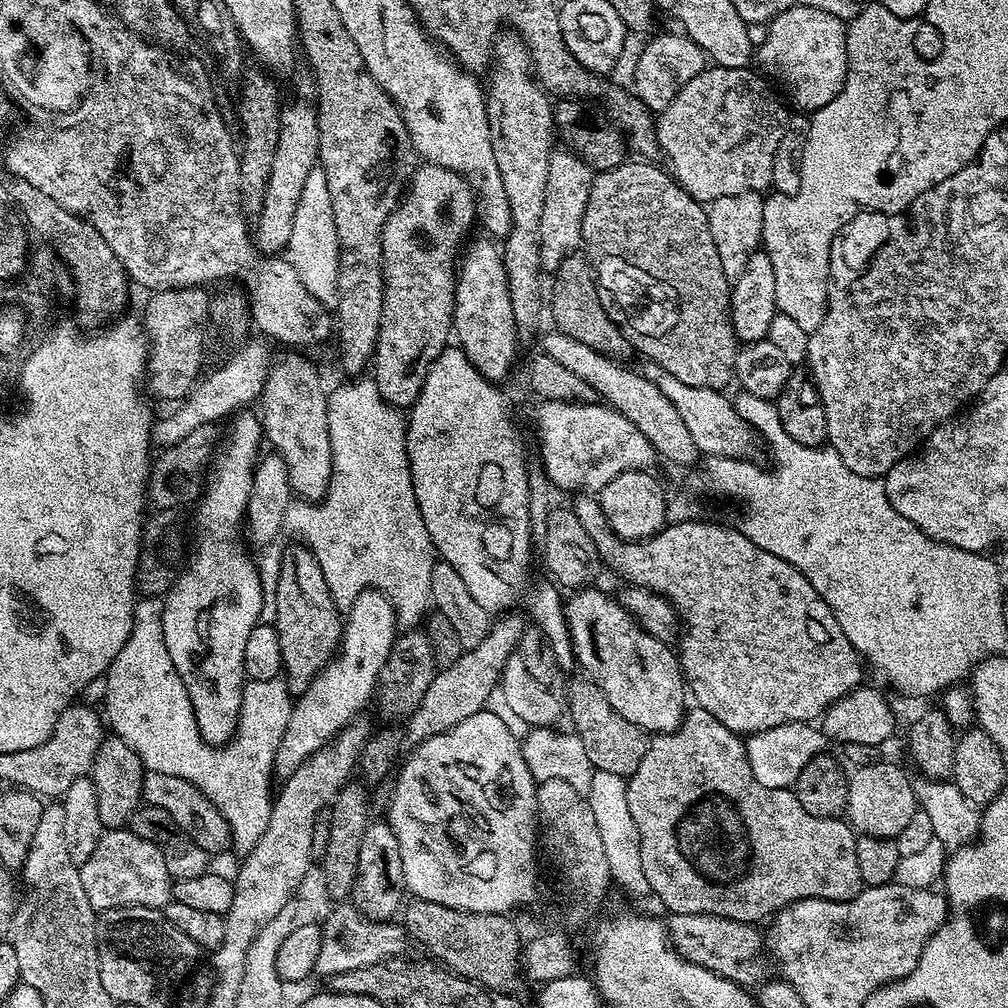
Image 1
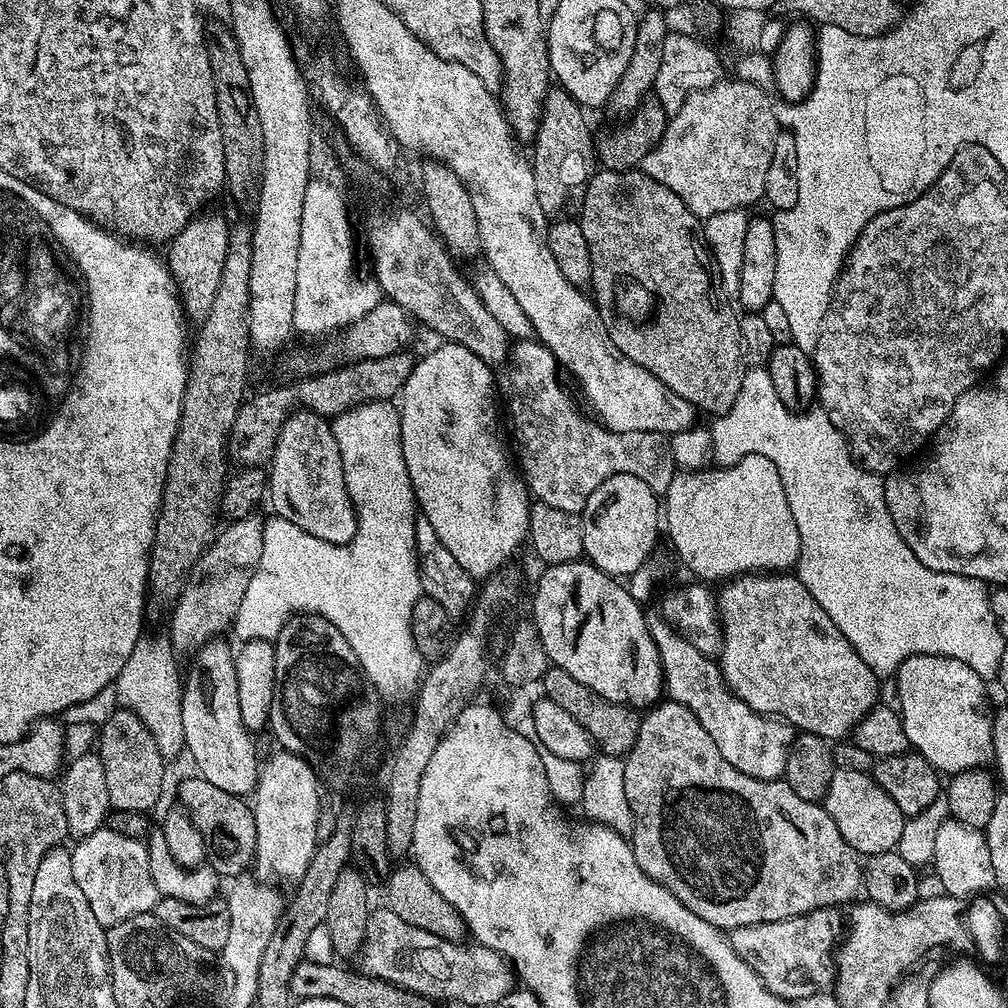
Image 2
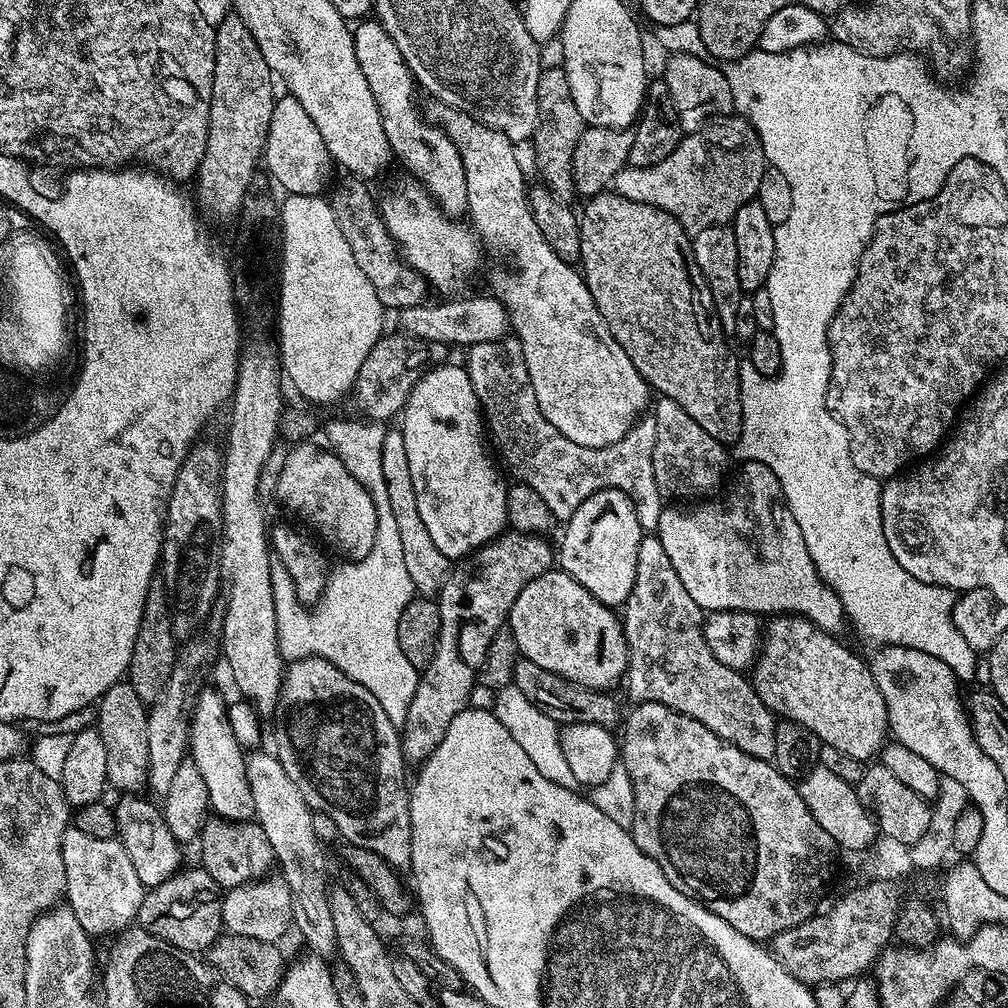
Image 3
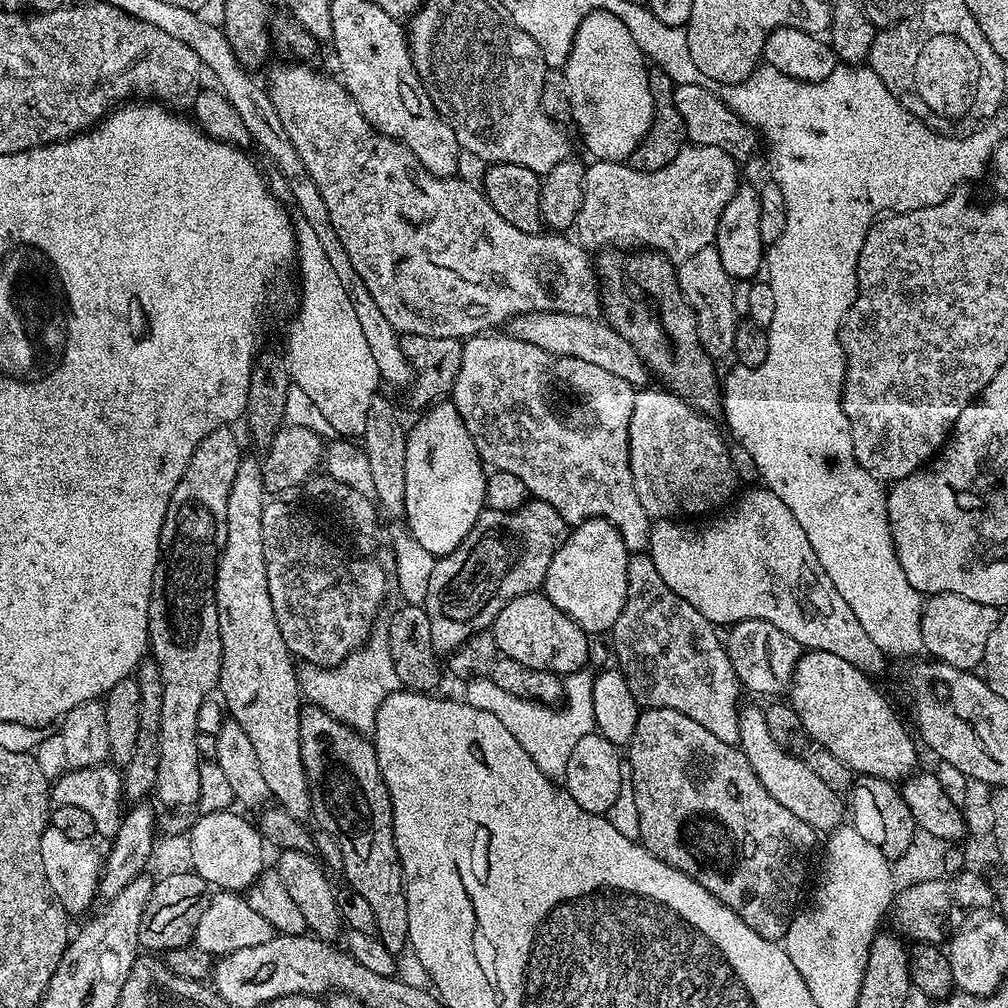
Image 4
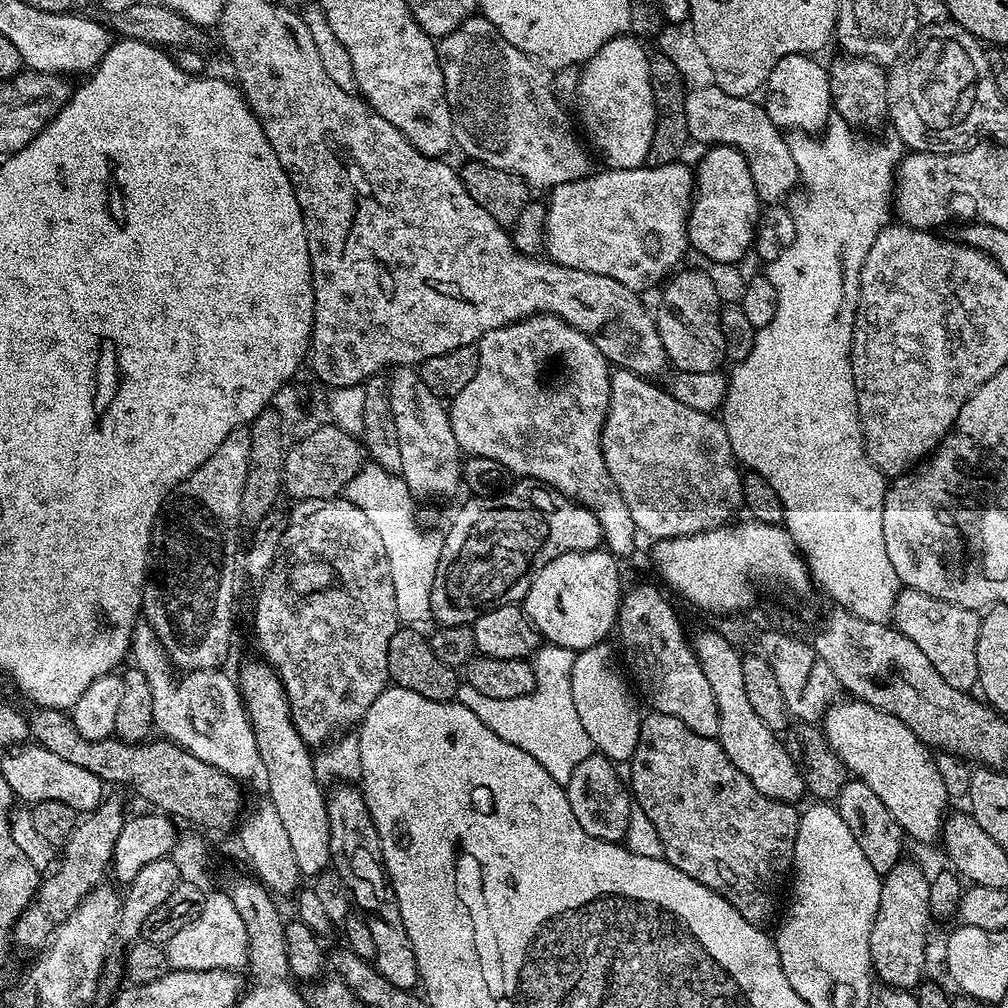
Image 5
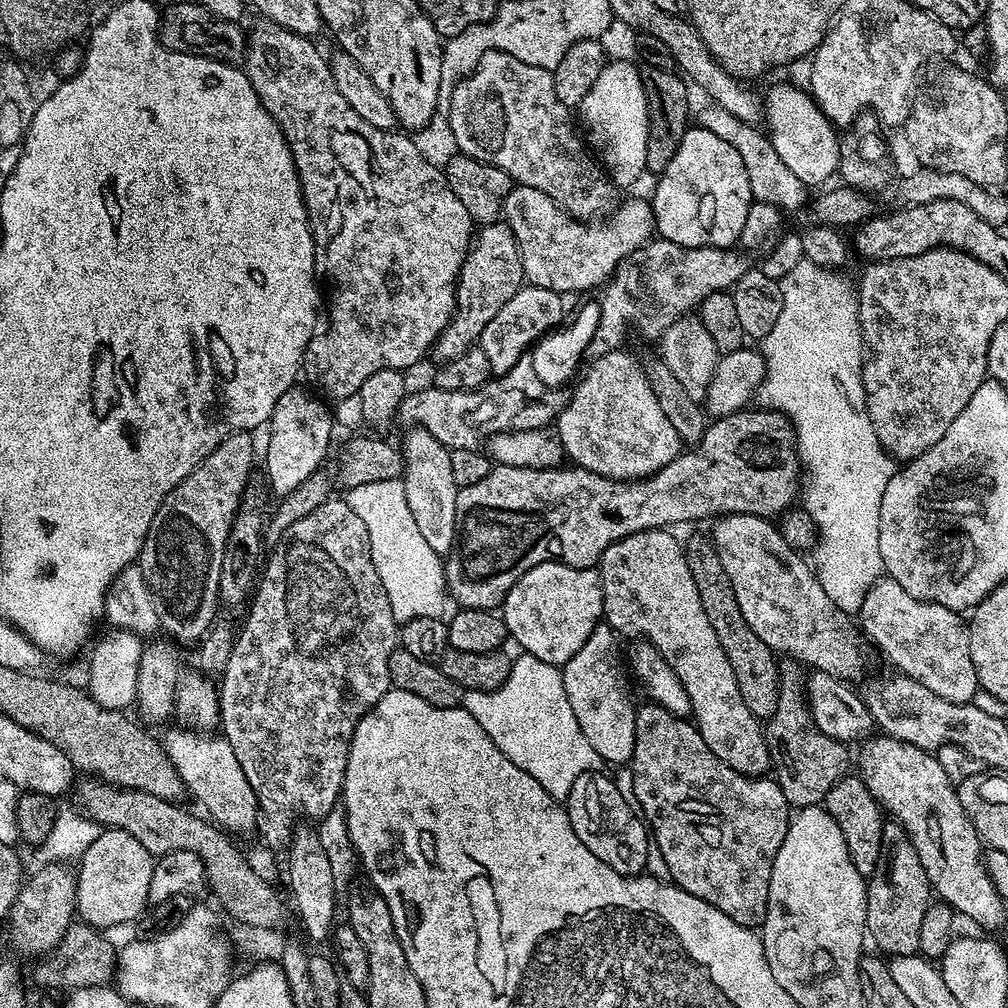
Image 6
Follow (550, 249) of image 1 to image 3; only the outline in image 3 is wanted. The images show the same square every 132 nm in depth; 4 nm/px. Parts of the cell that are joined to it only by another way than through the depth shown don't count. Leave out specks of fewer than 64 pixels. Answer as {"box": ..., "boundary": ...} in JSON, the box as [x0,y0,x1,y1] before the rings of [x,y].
{"box":[530,67,585,201],"boundary":[[[541,67],[538,74],[538,122],[530,141],[532,152],[536,155],[536,168],[540,171],[543,187],[549,188],[559,200],[571,201],[574,196],[572,187],[572,159],[574,146],[585,130],[582,114],[570,98],[570,82],[566,82],[563,67]]]}

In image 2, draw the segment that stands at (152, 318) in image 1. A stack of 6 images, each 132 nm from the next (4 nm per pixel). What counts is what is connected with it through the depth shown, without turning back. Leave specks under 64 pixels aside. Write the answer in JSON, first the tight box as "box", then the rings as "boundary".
{"box":[166,212,230,322],"boundary":[[[207,212],[193,216],[167,245],[166,263],[178,289],[180,307],[184,309],[187,319],[195,322],[204,321],[206,314],[210,314],[210,306],[214,306],[214,294],[218,294],[218,282],[222,282],[222,266],[226,266],[230,231],[230,224],[218,213]]]}

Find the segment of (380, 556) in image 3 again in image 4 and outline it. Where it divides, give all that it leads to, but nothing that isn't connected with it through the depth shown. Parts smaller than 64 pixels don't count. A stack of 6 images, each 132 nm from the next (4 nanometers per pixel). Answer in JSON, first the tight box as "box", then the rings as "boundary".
{"box":[296,630,402,734],"boundary":[[[376,630],[369,635],[366,643],[351,652],[334,668],[321,668],[314,664],[304,664],[296,673],[301,693],[308,696],[313,705],[331,714],[356,732],[368,734],[376,727],[376,715],[385,699],[401,691],[402,685],[394,670],[394,658],[390,658],[388,634]]]}

